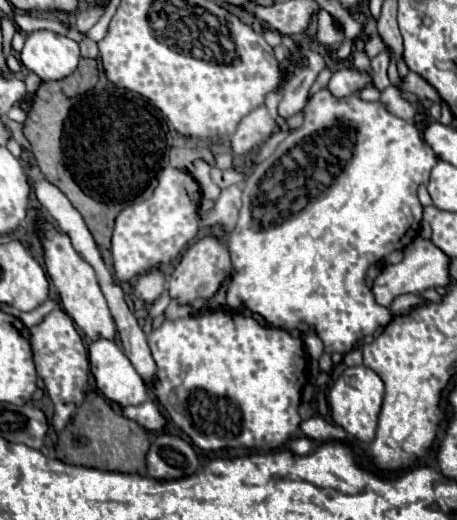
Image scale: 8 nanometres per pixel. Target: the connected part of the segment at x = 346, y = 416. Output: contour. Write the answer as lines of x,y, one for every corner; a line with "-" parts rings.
364,365
344,369
344,373
336,379
336,383
332,385
330,395
328,395
334,423
340,425
348,435
352,435
354,439
358,439
362,443
370,443
376,435
376,423
378,423
382,399
384,399
382,379

